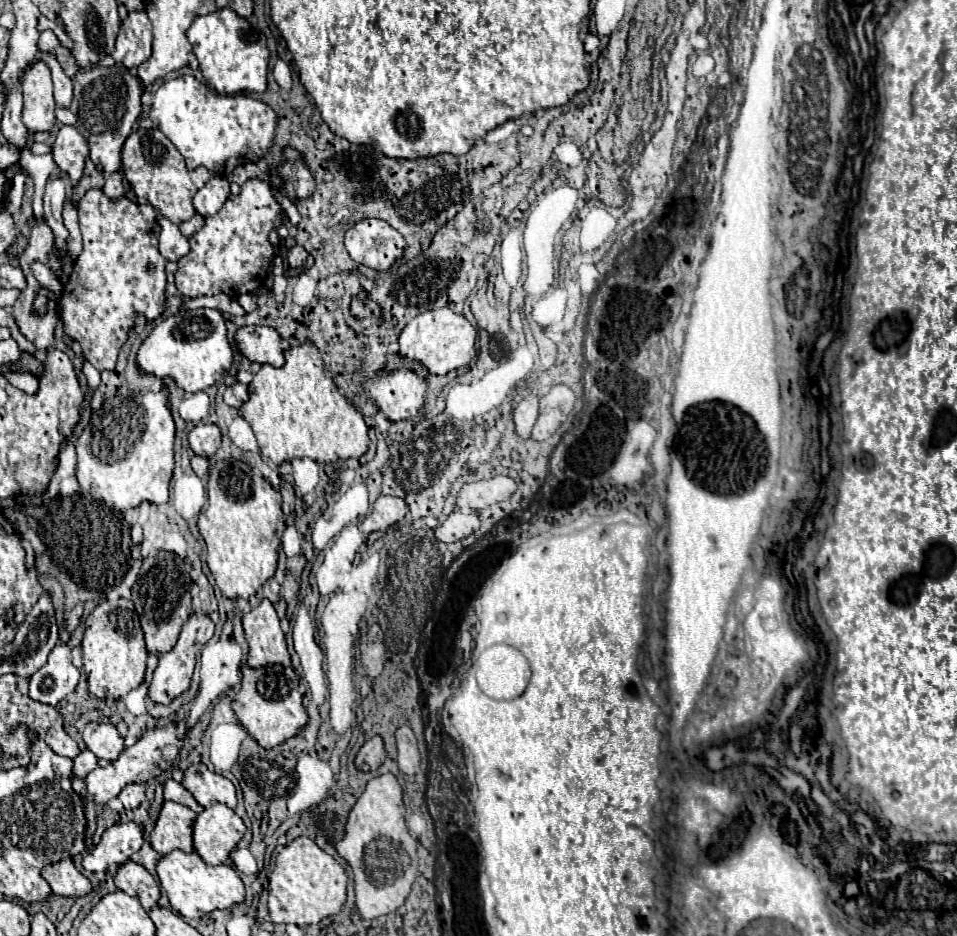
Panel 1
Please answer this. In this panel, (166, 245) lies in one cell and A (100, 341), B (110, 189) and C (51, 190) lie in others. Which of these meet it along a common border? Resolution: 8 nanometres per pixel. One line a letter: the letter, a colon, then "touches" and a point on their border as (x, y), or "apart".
A: touches (158, 240)
B: apart
C: apart

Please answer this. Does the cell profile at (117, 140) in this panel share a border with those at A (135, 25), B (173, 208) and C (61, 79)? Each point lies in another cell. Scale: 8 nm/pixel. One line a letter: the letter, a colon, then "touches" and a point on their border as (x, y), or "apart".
A: touches (125, 66)
B: touches (122, 146)
C: touches (72, 93)

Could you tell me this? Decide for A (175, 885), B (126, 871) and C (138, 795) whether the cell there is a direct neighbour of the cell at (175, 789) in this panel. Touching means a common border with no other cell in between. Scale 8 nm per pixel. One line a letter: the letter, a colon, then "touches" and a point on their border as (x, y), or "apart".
A: apart
B: apart
C: apart

